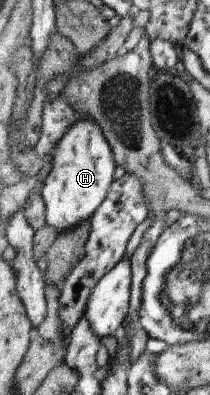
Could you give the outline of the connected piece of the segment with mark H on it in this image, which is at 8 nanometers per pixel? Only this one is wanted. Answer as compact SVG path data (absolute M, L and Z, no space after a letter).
M78 115L78 120L69 126L68 133L54 147L51 163L52 169L41 188L41 195L46 205L47 222L55 226L62 234L81 225L81 222L90 220L101 208L101 204L106 200L110 187L113 185L117 162L113 147L110 146L103 128L92 117Z

